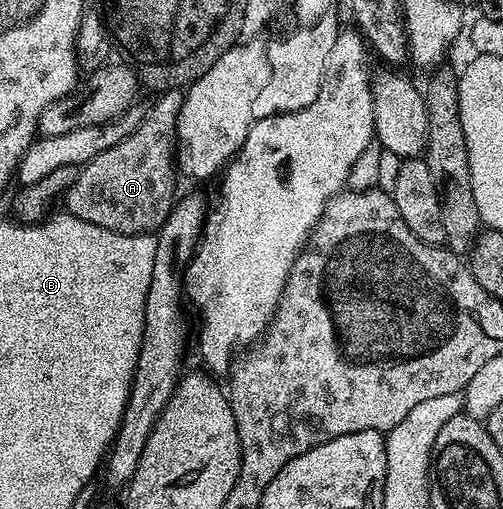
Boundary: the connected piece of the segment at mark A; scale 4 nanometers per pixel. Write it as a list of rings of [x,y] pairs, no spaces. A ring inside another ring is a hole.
[[[181,89],[159,93],[158,98],[142,116],[142,122],[107,151],[100,152],[91,162],[82,166],[76,180],[68,187],[64,195],[65,213],[75,214],[88,224],[108,228],[121,234],[149,234],[157,231],[162,221],[170,214],[176,201],[174,178],[176,179],[176,135],[178,132],[178,113],[182,107],[184,94]]]

